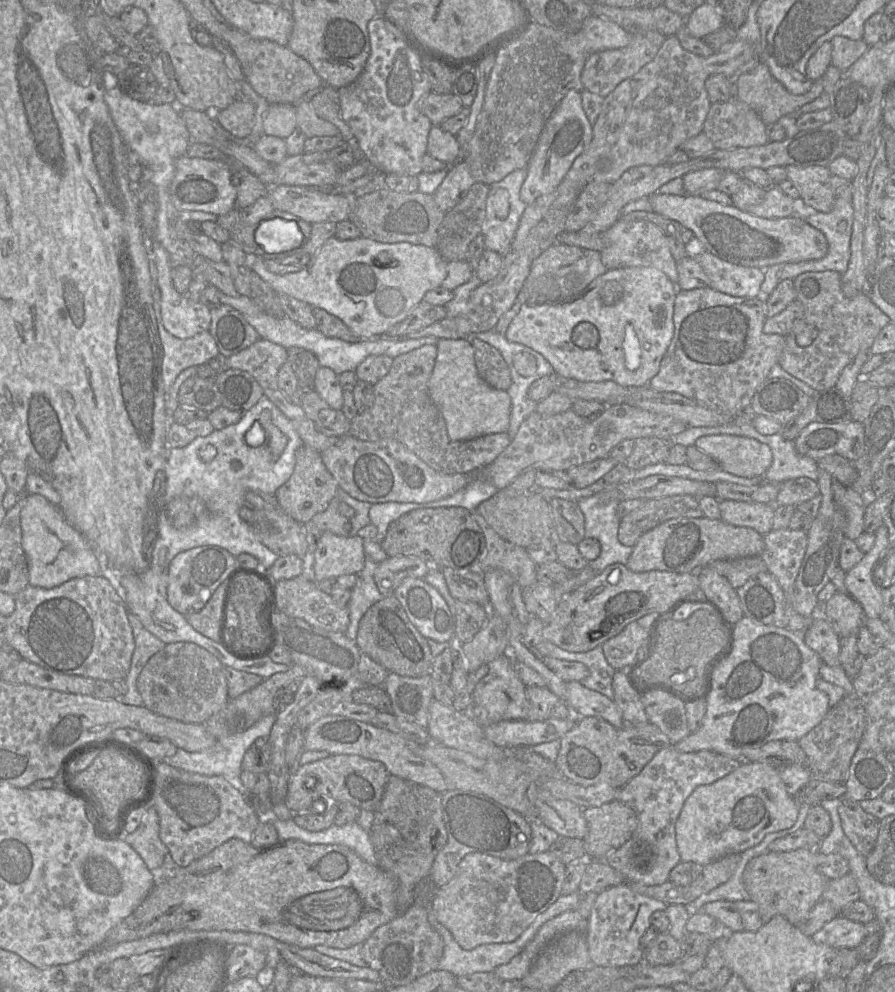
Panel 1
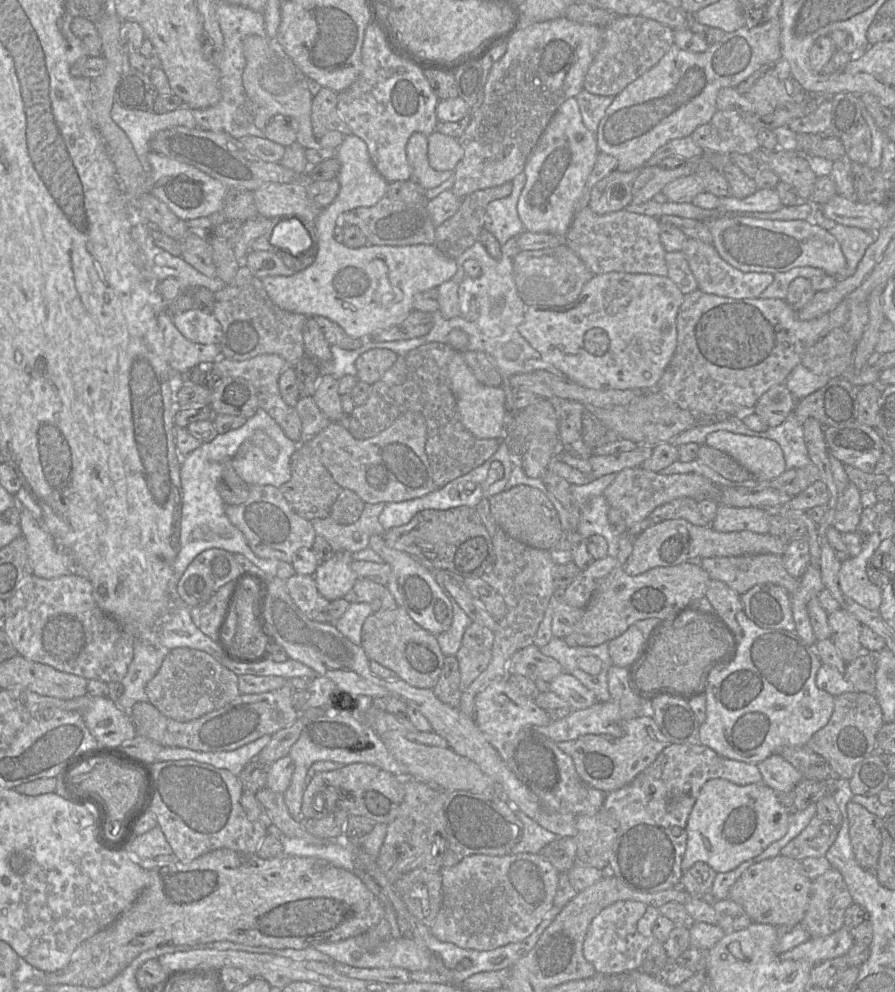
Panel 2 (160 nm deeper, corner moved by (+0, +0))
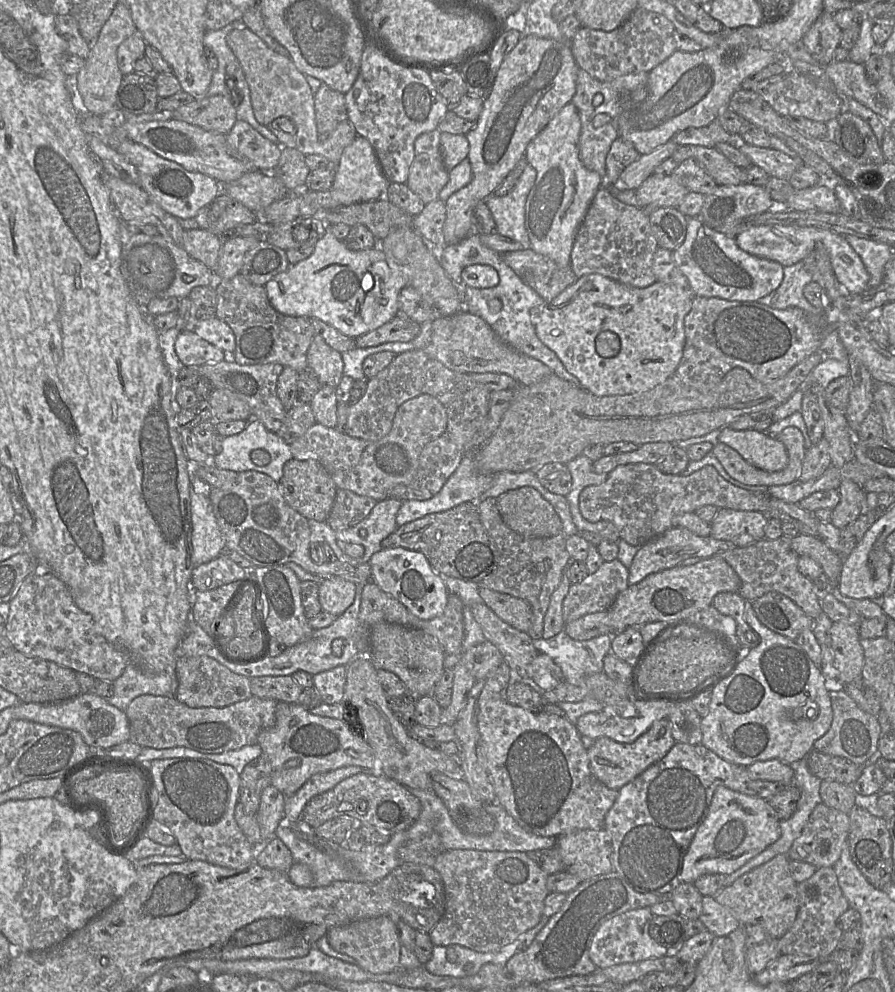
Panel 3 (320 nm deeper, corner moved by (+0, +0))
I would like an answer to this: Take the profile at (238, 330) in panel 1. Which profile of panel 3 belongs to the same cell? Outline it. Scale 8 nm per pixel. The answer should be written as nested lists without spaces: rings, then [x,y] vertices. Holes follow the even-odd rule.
[[[241,273],[230,279],[215,280],[217,295],[216,317],[229,325],[235,336],[233,359],[241,365],[278,363],[297,372],[307,367],[307,351],[316,334],[311,319],[287,316],[276,311],[270,304],[264,286],[249,282]]]

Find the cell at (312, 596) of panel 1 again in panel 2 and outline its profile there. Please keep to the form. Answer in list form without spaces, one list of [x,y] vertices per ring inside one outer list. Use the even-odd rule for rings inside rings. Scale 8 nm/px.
[[[297,575],[285,581],[287,591],[298,609],[309,619],[329,623],[329,601],[318,591],[311,575]]]

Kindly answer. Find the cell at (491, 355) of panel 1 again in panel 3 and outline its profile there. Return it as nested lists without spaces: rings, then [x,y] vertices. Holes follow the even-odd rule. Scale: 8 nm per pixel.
[[[423,349],[397,354],[385,369],[366,381],[367,388],[363,396],[349,406],[344,433],[354,438],[367,441],[382,439],[390,432],[398,408],[404,402],[420,395],[433,396],[445,407],[445,431],[423,448],[412,481],[395,486],[389,496],[401,501],[433,497],[460,465],[468,452],[468,442],[481,430],[488,412],[490,391],[473,380],[470,373],[448,369],[439,361],[430,358]]]

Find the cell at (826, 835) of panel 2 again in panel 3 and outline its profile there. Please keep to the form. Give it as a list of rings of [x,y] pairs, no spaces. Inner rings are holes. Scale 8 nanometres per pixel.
[[[821,802],[814,808],[800,836],[794,840],[787,855],[790,860],[809,863],[817,869],[833,867],[839,859],[843,847],[848,845],[849,831],[849,814],[838,811]]]

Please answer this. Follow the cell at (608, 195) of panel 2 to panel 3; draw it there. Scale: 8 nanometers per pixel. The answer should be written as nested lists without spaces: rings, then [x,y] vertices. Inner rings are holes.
[[[670,139],[654,151],[640,157],[629,164],[612,185],[613,191],[636,190],[649,176],[654,173],[655,168],[665,159],[672,156],[678,145]]]

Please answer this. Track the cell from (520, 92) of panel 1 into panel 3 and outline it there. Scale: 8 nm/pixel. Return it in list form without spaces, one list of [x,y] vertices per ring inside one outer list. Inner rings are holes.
[[[521,33],[521,39],[504,58],[495,75],[479,118],[473,129],[466,134],[472,178],[445,201],[444,245],[457,244],[474,232],[473,213],[476,206],[502,183],[524,157],[528,144],[572,101],[576,92],[578,69],[570,43],[534,35],[522,37]]]

